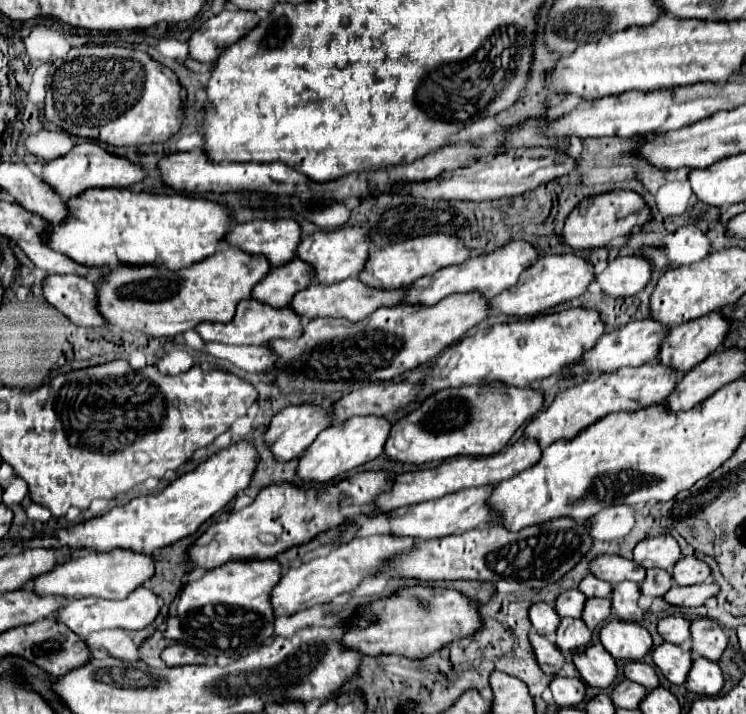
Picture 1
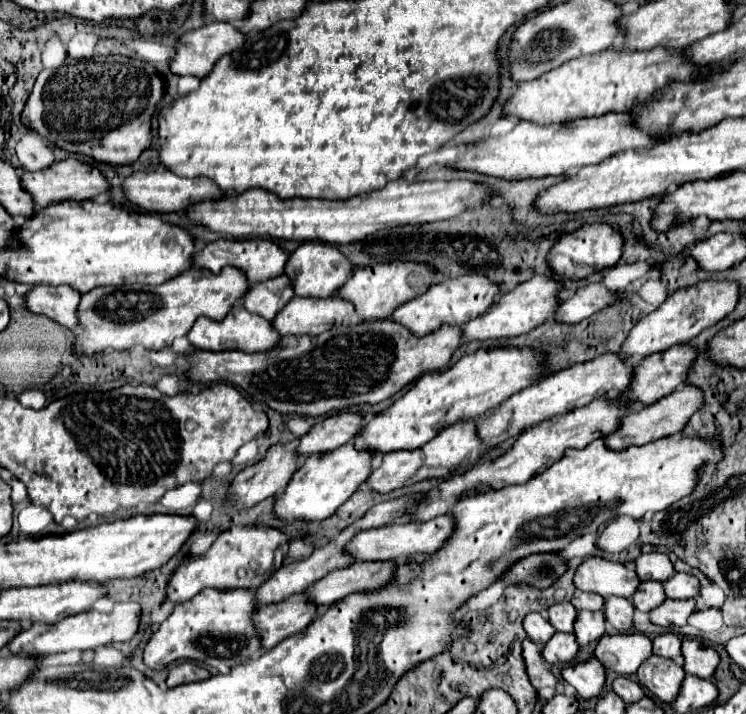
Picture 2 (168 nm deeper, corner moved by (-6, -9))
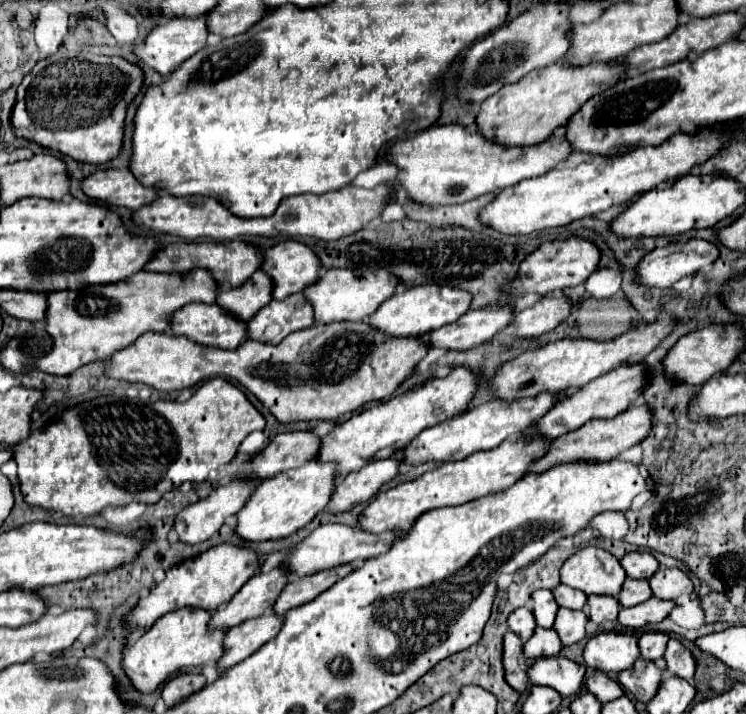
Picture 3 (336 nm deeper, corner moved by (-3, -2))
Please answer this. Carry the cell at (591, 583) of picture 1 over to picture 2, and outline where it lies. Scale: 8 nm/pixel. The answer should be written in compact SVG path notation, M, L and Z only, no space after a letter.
M575 590L571 604L577 610L603 610L605 606L605 598L599 594L591 594L591 592L583 592L583 590Z

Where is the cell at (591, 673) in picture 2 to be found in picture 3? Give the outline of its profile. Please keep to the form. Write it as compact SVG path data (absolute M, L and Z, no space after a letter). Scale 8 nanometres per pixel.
M540 657L528 667L532 685L544 685L558 691L562 697L574 697L582 689L586 669L566 657Z

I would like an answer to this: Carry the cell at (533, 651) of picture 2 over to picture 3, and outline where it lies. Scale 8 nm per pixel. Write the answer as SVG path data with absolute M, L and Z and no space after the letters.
M504 633L504 653L502 653L502 665L504 665L504 675L506 683L522 693L528 687L528 675L526 675L526 663L522 657L522 641L512 633Z

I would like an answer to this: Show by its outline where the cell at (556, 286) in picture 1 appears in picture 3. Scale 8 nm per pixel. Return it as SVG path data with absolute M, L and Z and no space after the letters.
M498 303L488 309L476 309L464 313L454 323L448 323L426 337L430 349L446 349L446 351L466 351L480 343L492 339L498 331L510 325L514 317L514 307L508 303Z

